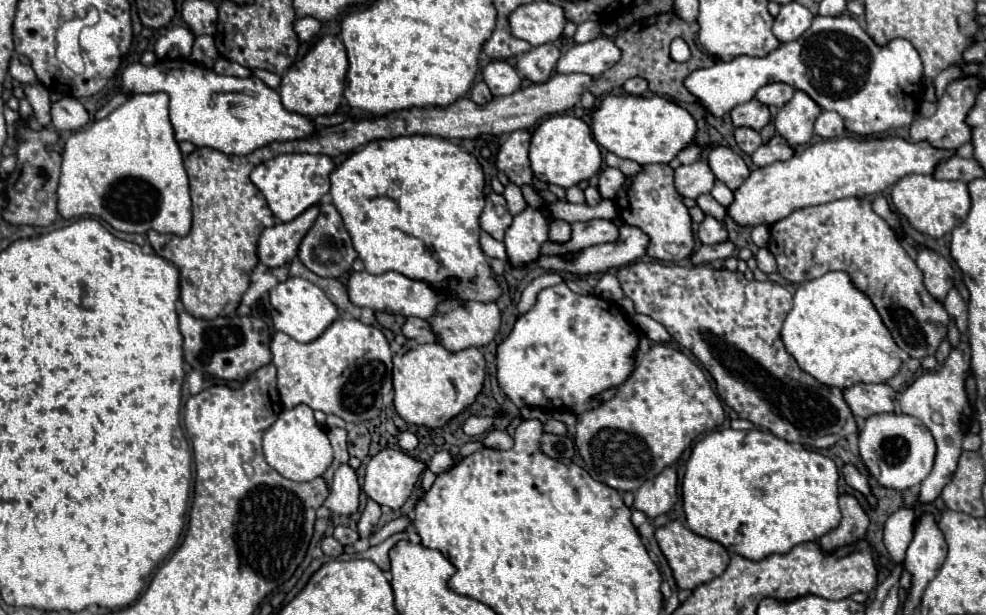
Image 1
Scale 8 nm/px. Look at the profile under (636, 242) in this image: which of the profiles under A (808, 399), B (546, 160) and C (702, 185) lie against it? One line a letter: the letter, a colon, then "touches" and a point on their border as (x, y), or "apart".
A: touches (625, 265)
B: apart
C: apart

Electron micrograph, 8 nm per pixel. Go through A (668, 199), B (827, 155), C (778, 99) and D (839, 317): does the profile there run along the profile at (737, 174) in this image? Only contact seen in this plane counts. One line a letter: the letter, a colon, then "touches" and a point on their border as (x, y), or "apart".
A: apart
B: touches (742, 182)
C: apart
D: apart

